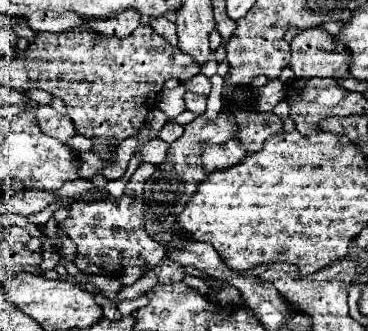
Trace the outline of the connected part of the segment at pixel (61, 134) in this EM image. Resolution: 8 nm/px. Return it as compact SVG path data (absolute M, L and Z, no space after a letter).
M39 106L33 110L37 120L39 120L39 128L47 134L47 136L53 136L61 142L67 142L69 138L73 138L77 132L73 128L73 122L71 118L67 116L59 116L55 108L51 106Z

